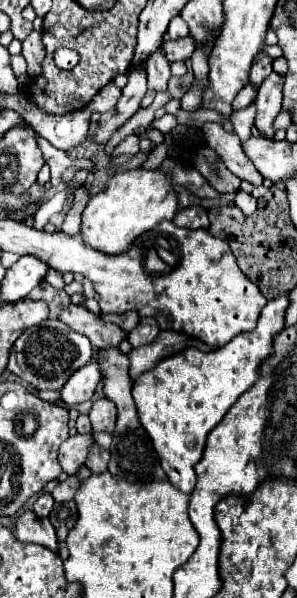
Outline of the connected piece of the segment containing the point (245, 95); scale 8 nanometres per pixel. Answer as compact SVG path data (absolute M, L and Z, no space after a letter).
M249 82L235 97L232 107L234 111L243 109L251 104L257 95L257 89Z

